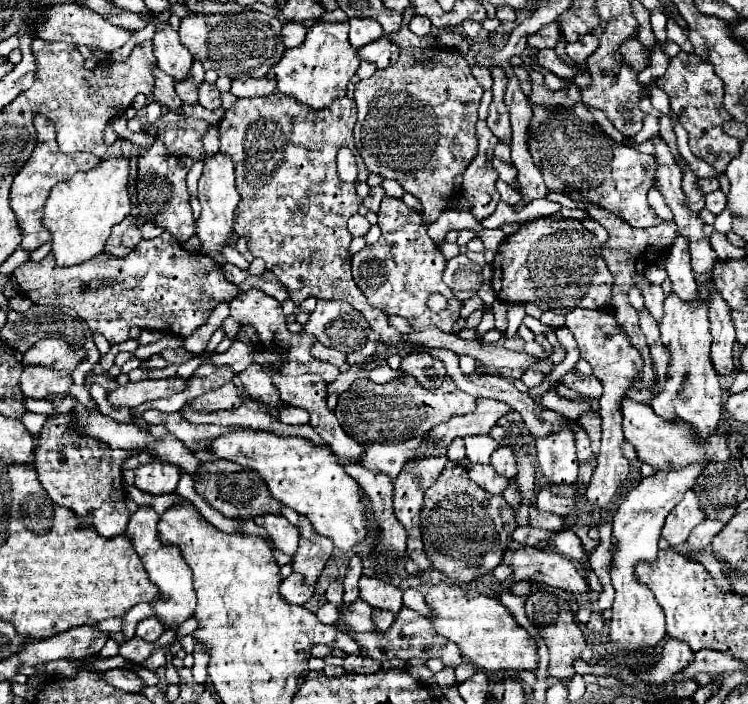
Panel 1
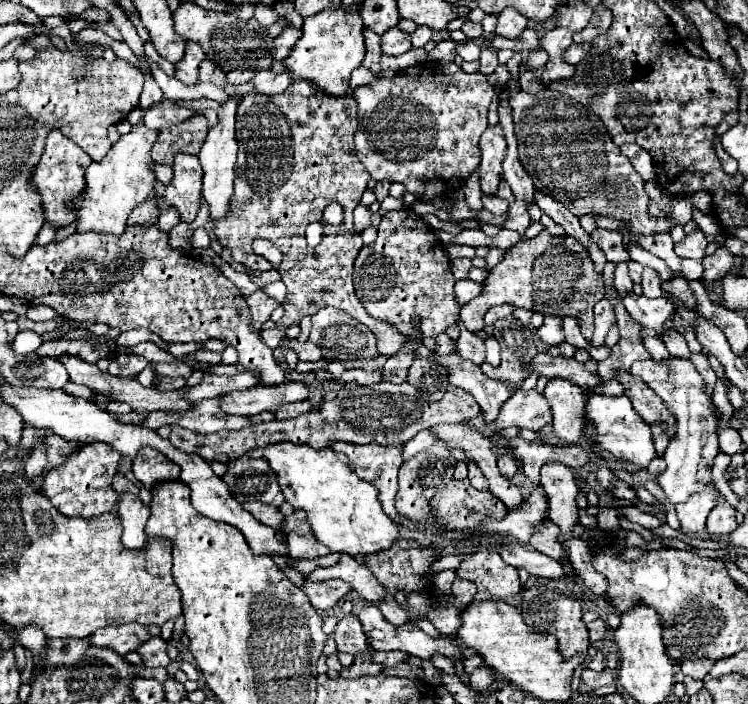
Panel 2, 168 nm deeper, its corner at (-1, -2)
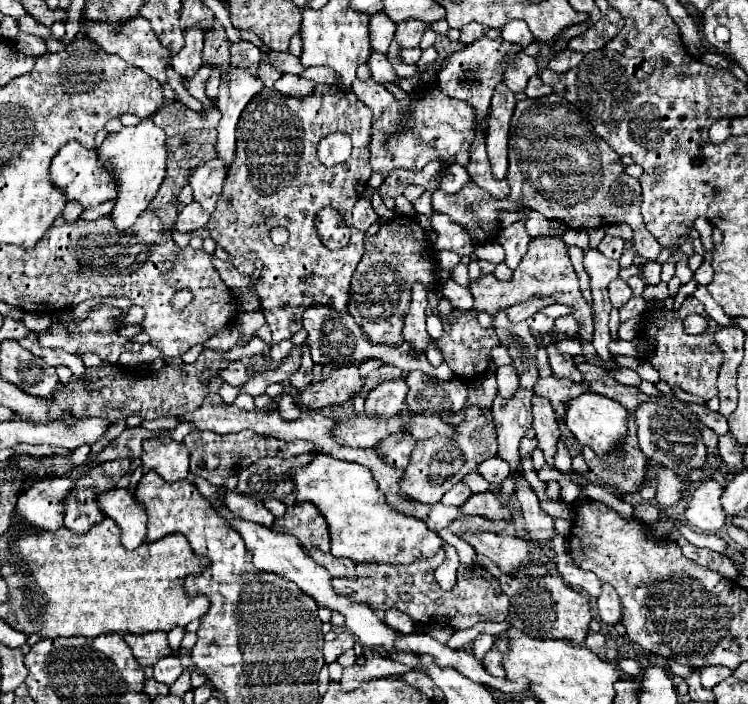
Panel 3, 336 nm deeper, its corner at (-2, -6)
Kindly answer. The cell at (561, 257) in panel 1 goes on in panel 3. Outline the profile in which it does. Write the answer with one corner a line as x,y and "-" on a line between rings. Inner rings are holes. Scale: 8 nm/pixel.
532,238
530,246
528,246
528,254
520,260
520,266
514,270
514,274
508,282
498,280
494,274
484,274
484,276
480,276
478,282
470,284
470,292
474,296
474,310
488,312
490,316
496,316
498,310
502,310
506,306
526,302
528,298
554,298
558,304
572,308
570,316
576,318
580,324
580,332
578,332
580,342
582,344
592,342
592,334
594,334
592,306
590,306
590,302
586,302
582,298
582,290
578,286
578,276
572,268
566,248
562,246
562,240
558,240
558,238

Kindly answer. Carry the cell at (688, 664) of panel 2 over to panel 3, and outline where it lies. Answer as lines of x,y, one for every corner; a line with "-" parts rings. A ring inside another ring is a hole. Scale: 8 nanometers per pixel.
706,666
706,668
700,668
698,672
700,672
704,688
712,688
716,682
722,682
724,678
728,678
732,674
732,670
724,668
724,666

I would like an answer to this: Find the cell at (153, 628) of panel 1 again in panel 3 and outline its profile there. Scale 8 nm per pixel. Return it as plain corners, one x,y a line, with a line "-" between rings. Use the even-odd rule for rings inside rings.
168,656
168,658
160,658
160,662
156,662
154,666
154,680
164,682
164,684
172,684
178,676
182,674
182,662
178,656

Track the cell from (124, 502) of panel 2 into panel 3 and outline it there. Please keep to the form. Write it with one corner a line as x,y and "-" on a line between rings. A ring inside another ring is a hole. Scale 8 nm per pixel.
110,490
100,494
100,508
122,530
122,544
126,548
138,548
146,536
146,510
140,506
130,490

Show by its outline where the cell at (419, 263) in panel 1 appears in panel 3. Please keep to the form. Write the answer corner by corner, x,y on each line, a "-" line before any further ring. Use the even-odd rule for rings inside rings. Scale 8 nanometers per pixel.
396,214
390,222
382,224
382,228
378,230
376,236
366,236
364,238
364,256
360,260
360,264
354,270
352,276
352,286
350,286
350,316
362,326
364,334
368,334
368,338
372,342
382,342
388,346
398,346
402,344
402,324
404,324
404,314
408,312
408,298
410,298
410,290
414,282
422,282
427,284
427,291
430,287
436,287
438,280
438,260
436,260
436,252
432,248
432,244
428,242
428,234
426,230
418,224
416,216
404,216
404,214

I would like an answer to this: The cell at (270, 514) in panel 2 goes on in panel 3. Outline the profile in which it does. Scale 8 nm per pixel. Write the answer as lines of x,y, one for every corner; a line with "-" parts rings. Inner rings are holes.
232,490
226,492
226,506
238,518
258,522
258,524
264,524
268,528
274,524
274,514
262,502
246,498
238,492
232,492

